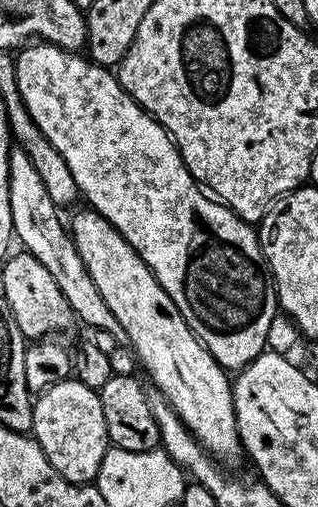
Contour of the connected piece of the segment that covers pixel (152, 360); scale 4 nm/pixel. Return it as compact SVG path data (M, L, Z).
M93 209L85 210L76 212L74 220L69 220L68 230L88 273L92 273L92 281L96 281L96 289L100 289L100 297L104 297L108 309L112 309L112 314L120 320L124 333L128 333L130 347L138 357L141 370L150 374L150 379L154 382L151 384L166 398L186 430L191 431L208 454L223 464L243 458L244 452L234 412L234 389L227 368L221 367L212 357L212 353L208 353L208 349L195 337L188 321L184 321L180 309L176 309L172 297L164 293L160 281L156 281L152 269L144 265L136 249L132 249L128 241L124 241L122 234L102 214Z

